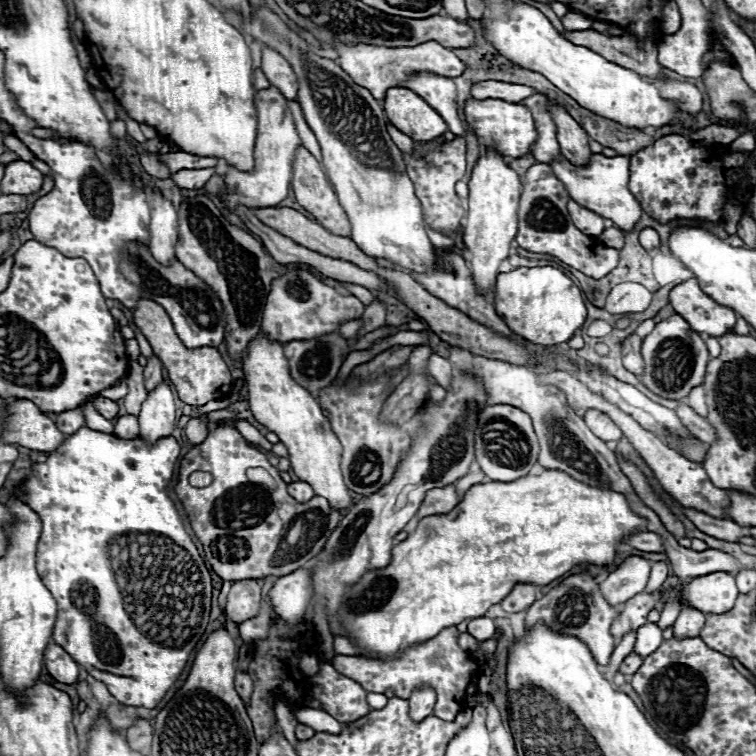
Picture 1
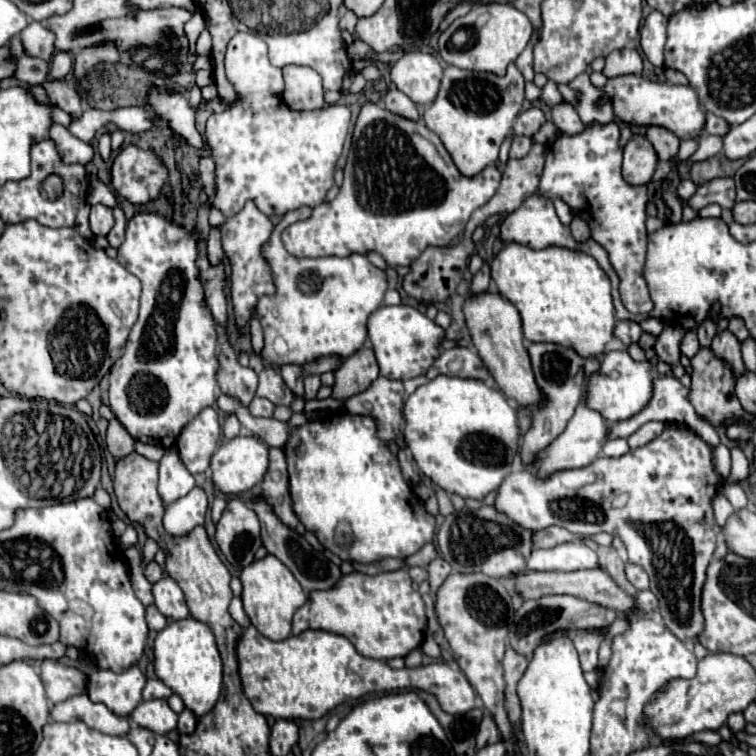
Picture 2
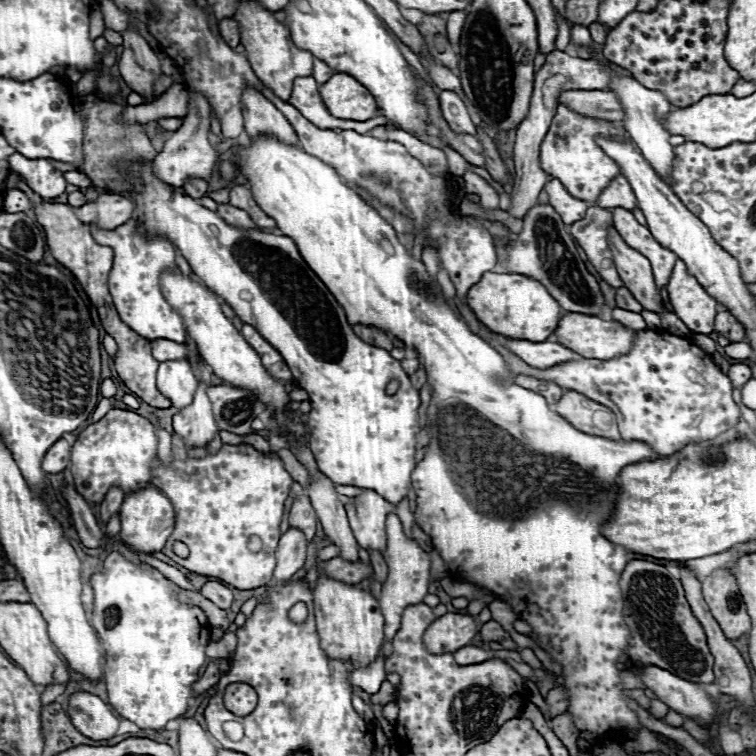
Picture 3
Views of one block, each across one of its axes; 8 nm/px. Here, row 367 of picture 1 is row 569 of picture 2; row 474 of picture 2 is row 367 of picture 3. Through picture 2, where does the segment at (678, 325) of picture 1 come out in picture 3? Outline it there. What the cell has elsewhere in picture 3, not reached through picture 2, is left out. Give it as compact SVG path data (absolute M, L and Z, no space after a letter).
M644 330L638 332L634 350L626 356L614 360L580 358L544 370L528 366L498 342L492 342L492 346L504 356L514 374L538 376L606 404L616 414L624 440L642 440L660 456L670 456L692 442L714 440L740 422L740 408L732 400L730 378L712 362L710 354L680 336Z

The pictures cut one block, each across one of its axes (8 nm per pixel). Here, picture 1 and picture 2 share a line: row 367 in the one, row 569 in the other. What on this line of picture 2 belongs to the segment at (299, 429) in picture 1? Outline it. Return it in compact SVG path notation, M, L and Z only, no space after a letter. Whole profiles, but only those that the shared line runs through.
M268 554L266 558L246 566L240 574L240 582L244 588L242 602L250 618L250 624L268 640L286 640L290 636L294 612L306 602L306 592L292 576L292 572L278 558Z

